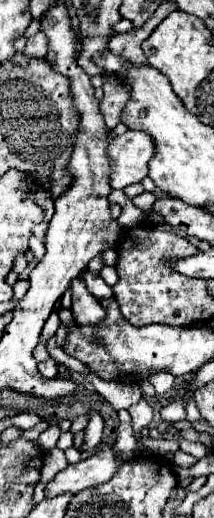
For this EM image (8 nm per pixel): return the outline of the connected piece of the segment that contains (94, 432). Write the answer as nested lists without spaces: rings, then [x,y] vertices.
[[[91,408],[89,410],[89,424],[85,428],[85,442],[81,446],[81,452],[93,450],[101,442],[101,434],[103,434],[103,418],[101,418],[99,410]]]

